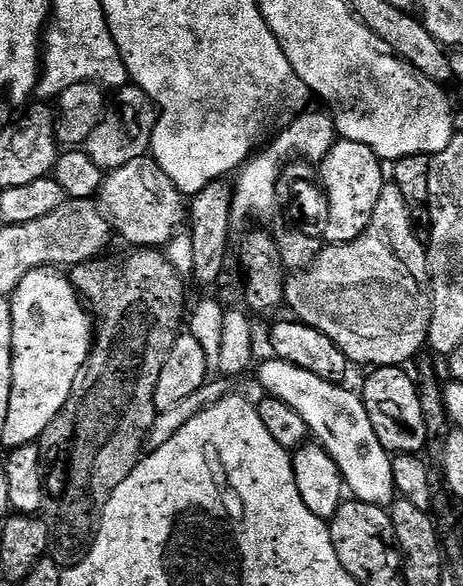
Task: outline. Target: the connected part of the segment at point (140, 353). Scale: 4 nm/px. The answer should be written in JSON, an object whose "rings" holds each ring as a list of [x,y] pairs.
{"rings":[[[133,249],[130,252],[126,259],[118,263],[98,257],[67,271],[78,296],[91,308],[95,338],[93,350],[81,368],[71,397],[67,397],[67,405],[59,409],[55,421],[47,425],[39,440],[41,470],[45,480],[45,500],[40,514],[49,534],[47,555],[62,569],[74,567],[89,552],[97,535],[99,516],[111,493],[115,493],[115,489],[135,470],[142,458],[145,435],[158,415],[155,385],[159,385],[159,373],[163,373],[163,365],[171,353],[171,345],[175,345],[182,330],[183,318],[187,313],[186,280],[175,273],[175,265],[167,261],[164,250]]]}

